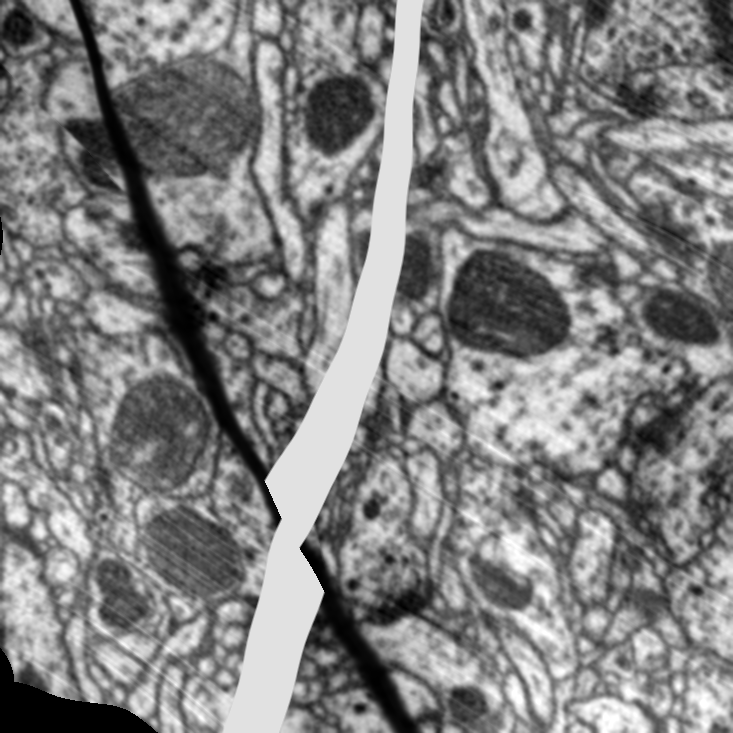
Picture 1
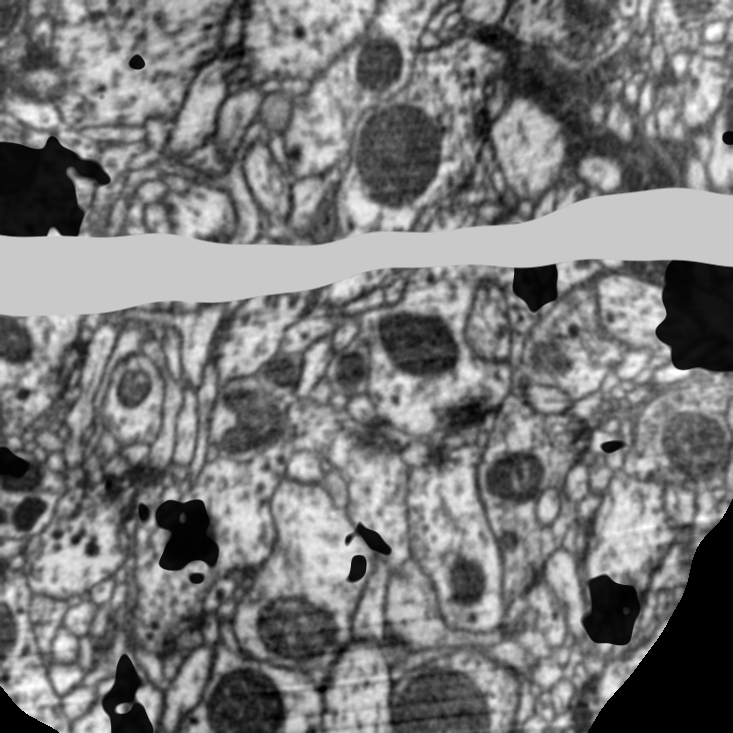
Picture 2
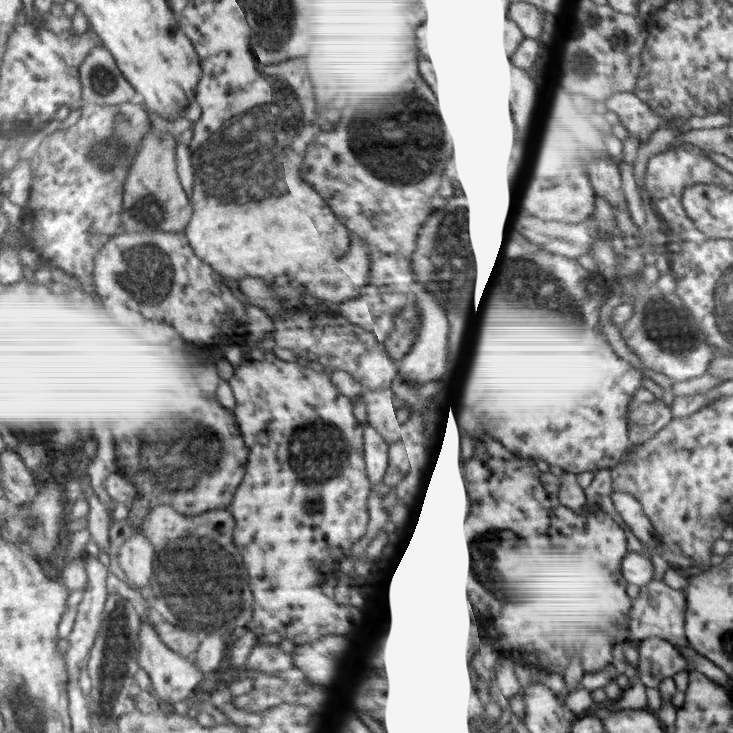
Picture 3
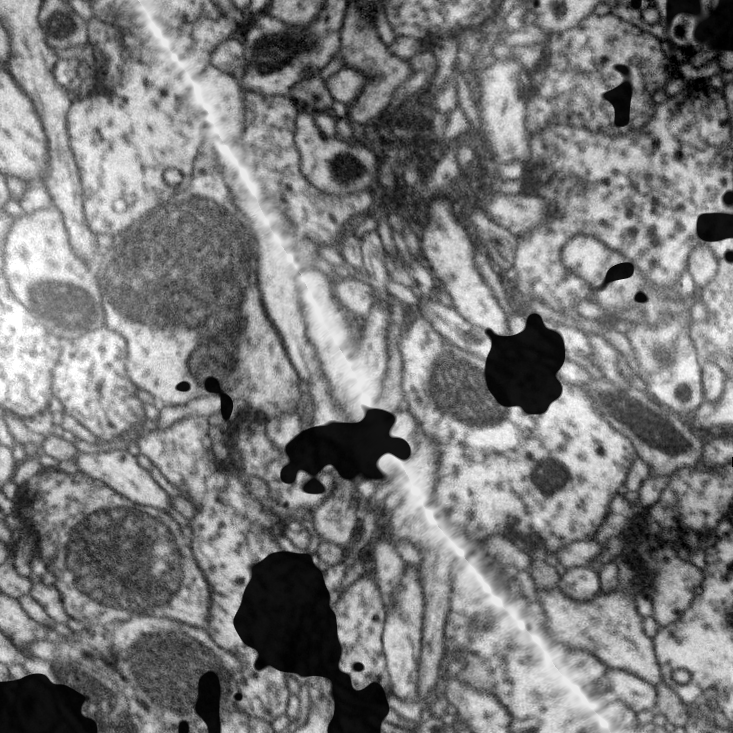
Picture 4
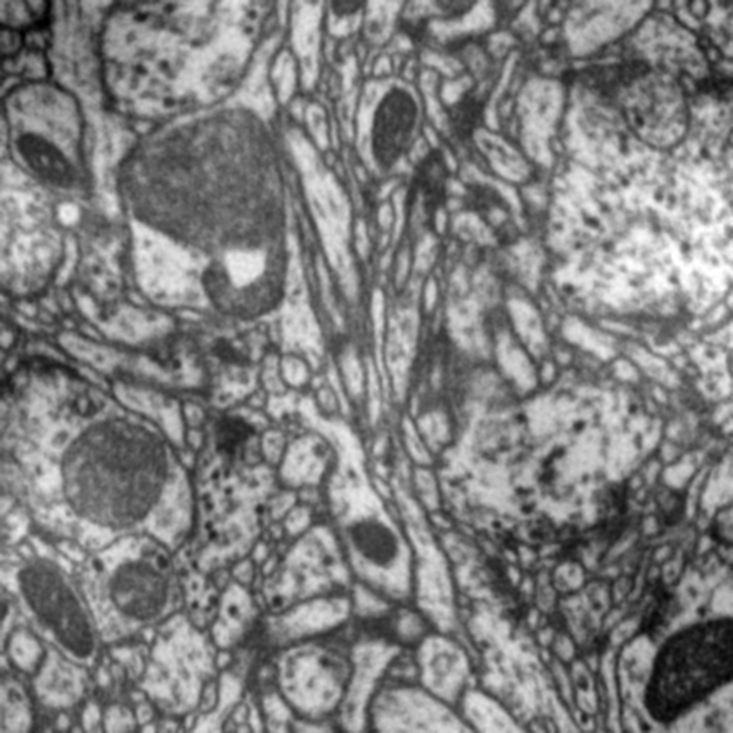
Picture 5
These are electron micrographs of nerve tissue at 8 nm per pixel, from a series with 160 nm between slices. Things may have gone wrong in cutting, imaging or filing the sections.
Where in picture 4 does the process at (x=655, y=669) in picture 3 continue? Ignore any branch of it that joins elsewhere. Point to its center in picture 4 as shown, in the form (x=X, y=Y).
(x=639, y=695)

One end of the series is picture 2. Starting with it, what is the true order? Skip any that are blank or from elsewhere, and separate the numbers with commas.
2, 3, 1, 4, 5

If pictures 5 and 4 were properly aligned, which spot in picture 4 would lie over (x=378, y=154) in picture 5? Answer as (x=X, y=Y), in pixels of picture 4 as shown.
(x=328, y=202)

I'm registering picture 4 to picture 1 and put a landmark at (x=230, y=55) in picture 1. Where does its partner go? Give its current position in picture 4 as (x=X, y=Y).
(x=207, y=184)

